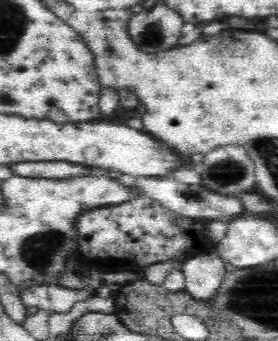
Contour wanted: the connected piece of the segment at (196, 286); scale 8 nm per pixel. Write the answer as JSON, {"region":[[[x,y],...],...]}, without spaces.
{"region":[[[216,251],[203,253],[190,257],[182,265],[185,275],[185,290],[190,293],[195,301],[212,301],[218,293],[220,283],[224,281],[225,262],[217,255]]]}

